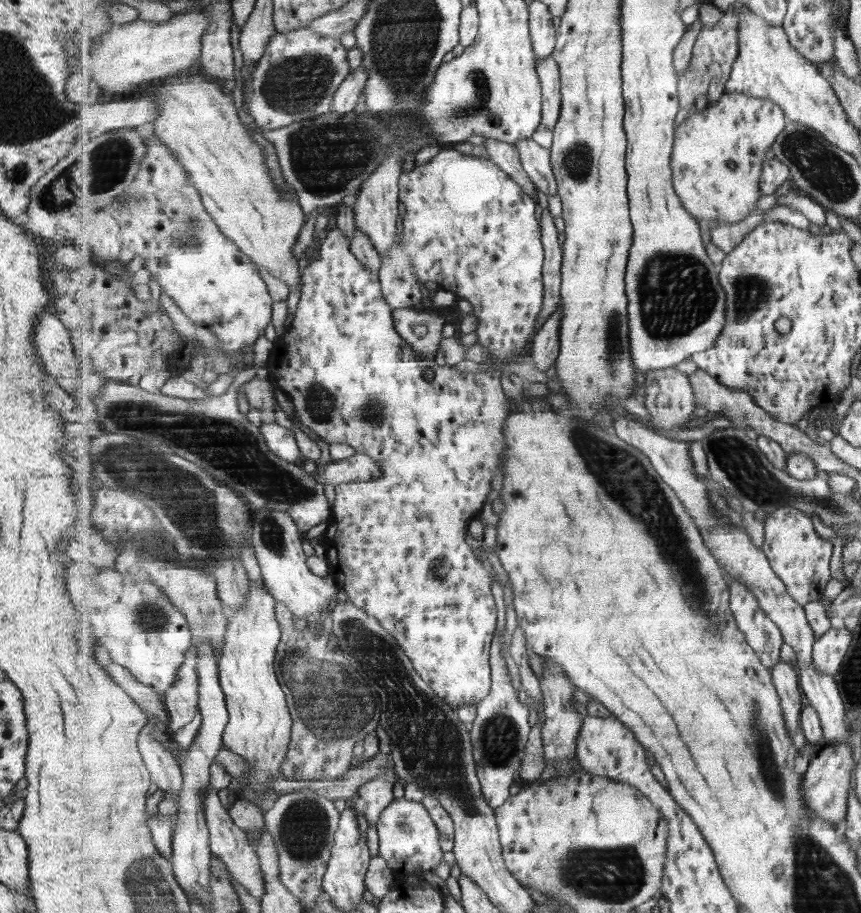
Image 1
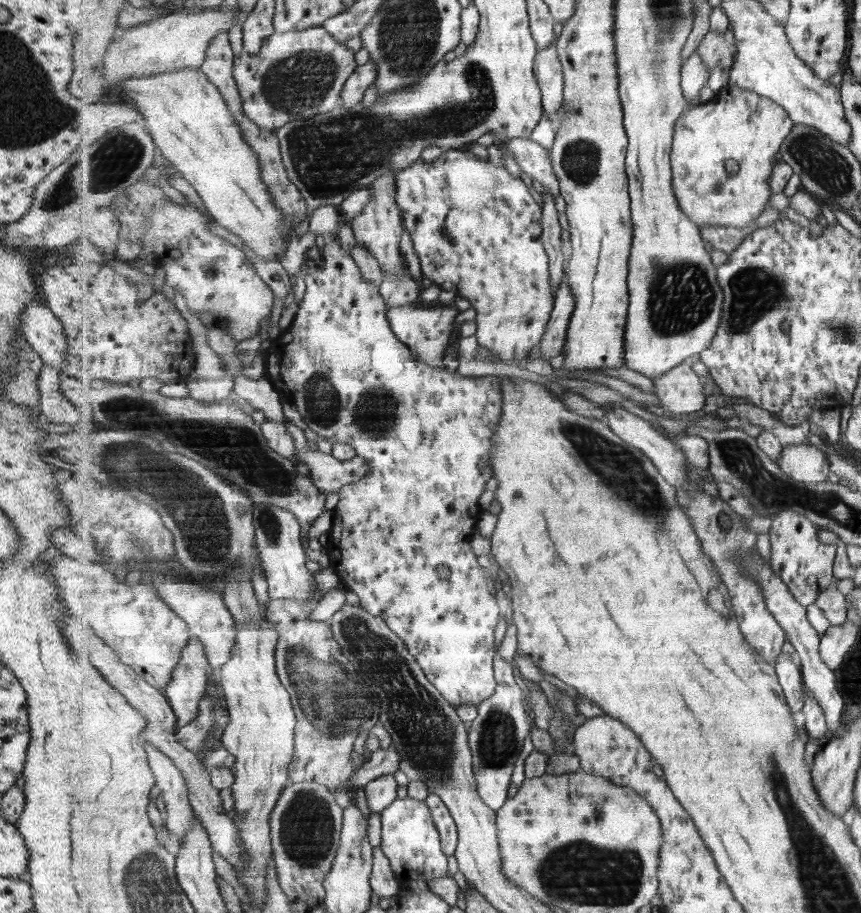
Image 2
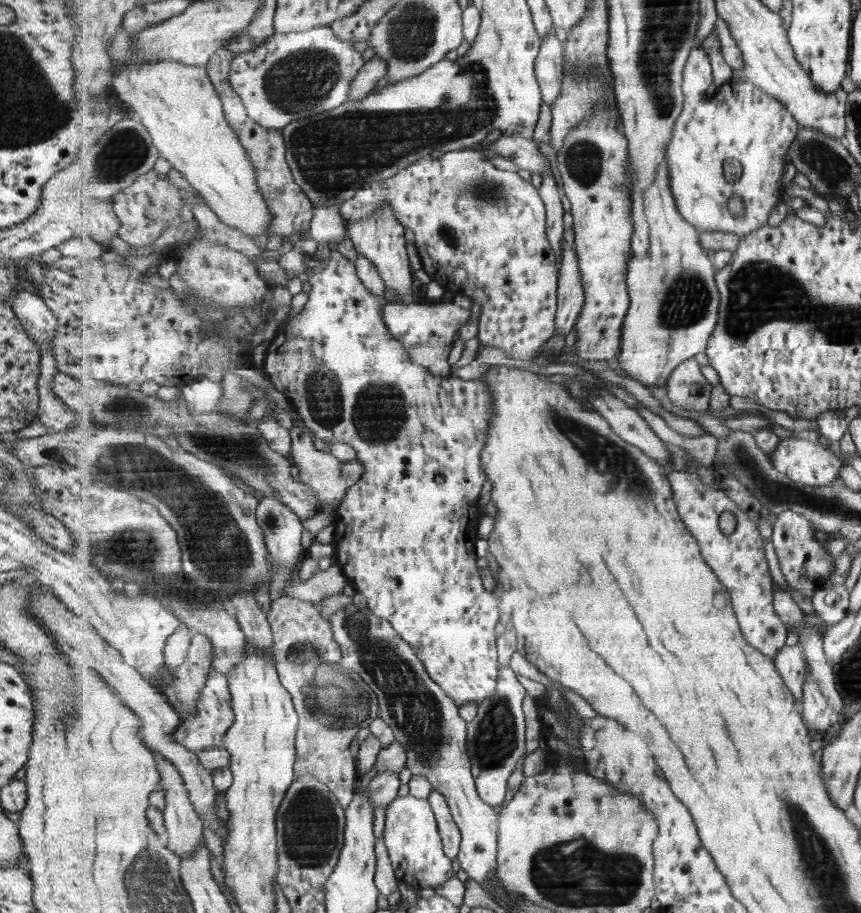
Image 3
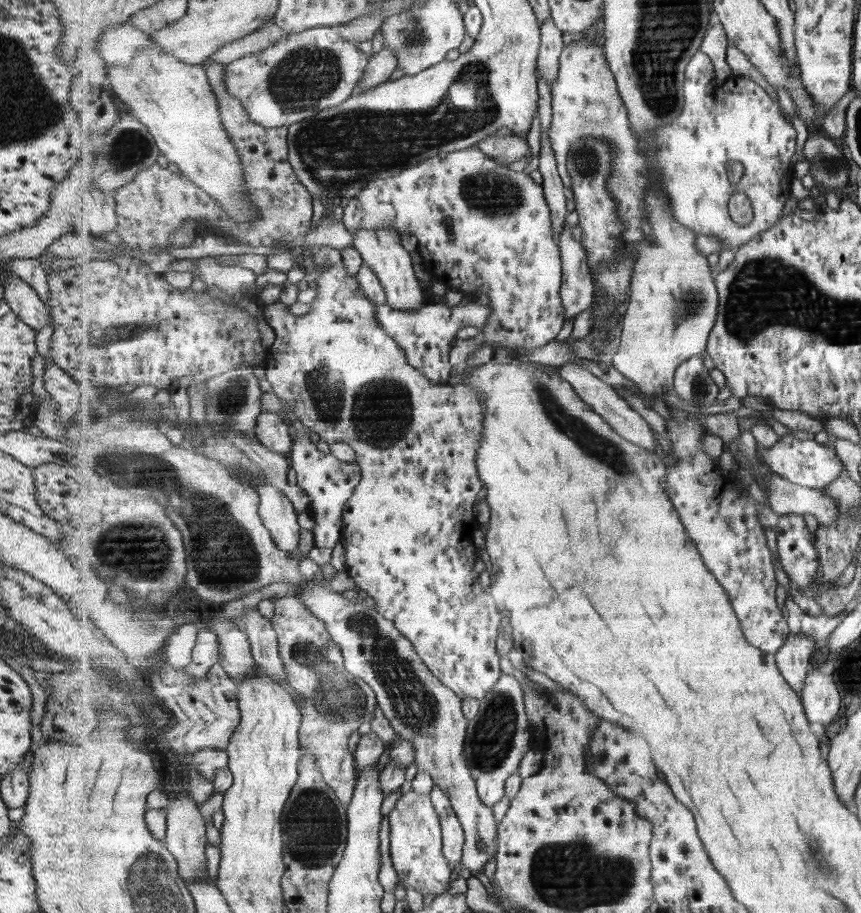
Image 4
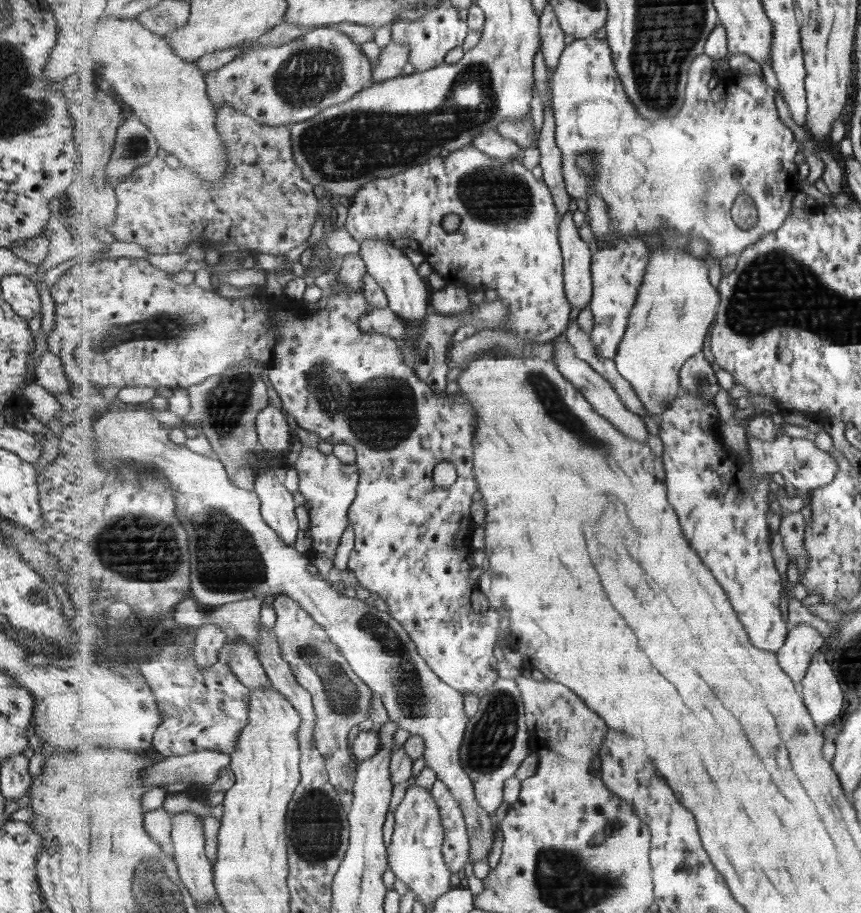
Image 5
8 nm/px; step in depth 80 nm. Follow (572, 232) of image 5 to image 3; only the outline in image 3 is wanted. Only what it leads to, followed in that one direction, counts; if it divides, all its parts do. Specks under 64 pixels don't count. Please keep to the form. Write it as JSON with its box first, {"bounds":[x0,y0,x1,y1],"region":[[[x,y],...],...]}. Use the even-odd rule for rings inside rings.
{"bounds":[555,242,587,335],"region":[[[562,242],[562,262],[558,285],[558,311],[555,335],[566,335],[576,326],[587,298],[581,280],[579,255],[567,242]]]}

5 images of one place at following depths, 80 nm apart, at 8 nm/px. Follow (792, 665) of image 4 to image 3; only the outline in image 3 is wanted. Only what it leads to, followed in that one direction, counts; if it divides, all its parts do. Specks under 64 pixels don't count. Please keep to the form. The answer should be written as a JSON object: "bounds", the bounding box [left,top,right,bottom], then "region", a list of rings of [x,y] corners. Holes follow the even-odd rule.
{"bounds":[774,643,809,706],"region":[[[797,643],[795,646],[784,647],[774,662],[785,685],[795,695],[796,703],[801,706],[803,690],[809,676],[809,665],[803,646]]]}

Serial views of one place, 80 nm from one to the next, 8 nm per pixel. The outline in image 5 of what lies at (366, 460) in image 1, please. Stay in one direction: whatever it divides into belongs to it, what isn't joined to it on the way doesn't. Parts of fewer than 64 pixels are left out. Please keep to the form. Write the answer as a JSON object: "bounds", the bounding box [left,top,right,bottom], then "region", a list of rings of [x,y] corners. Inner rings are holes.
{"bounds":[295,446,360,561],"region":[[[302,446],[295,468],[299,476],[299,490],[306,496],[310,517],[311,548],[331,561],[337,558],[339,542],[350,524],[349,511],[358,496],[360,472],[356,463],[344,463],[334,452],[323,454],[317,447]]]}

